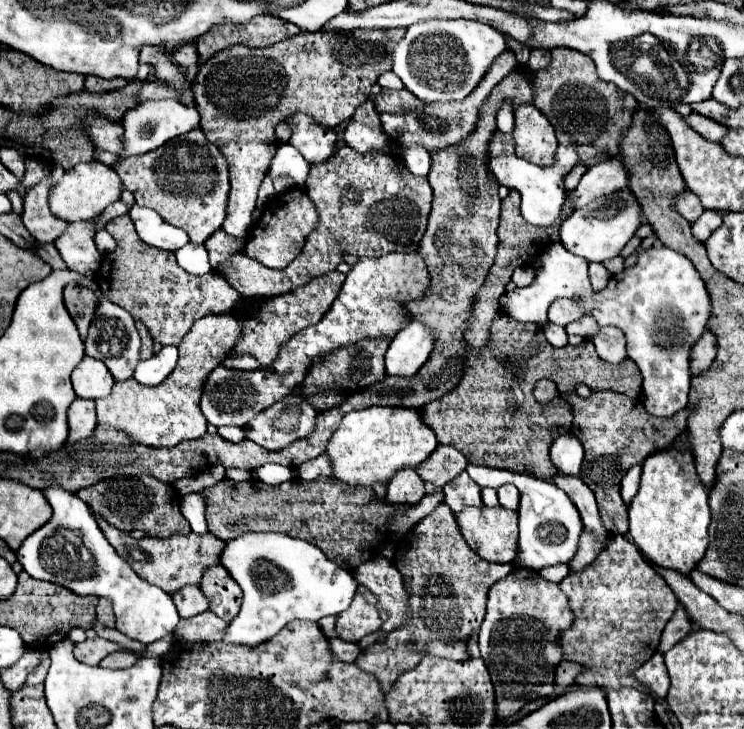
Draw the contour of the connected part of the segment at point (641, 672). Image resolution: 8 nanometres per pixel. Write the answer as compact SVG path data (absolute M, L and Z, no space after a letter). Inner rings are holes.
M660 651L652 659L648 659L634 675L656 697L666 697L666 691L670 689L670 677L668 677L668 671L664 667L664 655Z

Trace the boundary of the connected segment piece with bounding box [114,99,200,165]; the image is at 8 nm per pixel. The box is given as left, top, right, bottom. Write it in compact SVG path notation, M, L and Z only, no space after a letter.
M164 99L164 101L144 101L140 103L140 107L128 111L124 115L124 155L118 157L118 161L114 165L118 165L120 161L124 161L130 155L138 155L138 153L148 153L152 149L158 149L160 145L164 145L166 141L184 135L192 129L200 127L200 115L196 111L196 107L186 107L180 101L172 101L172 99Z

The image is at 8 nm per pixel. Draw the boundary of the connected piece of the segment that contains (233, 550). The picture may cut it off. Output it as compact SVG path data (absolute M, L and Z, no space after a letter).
M244 533L236 541L226 541L220 563L240 585L240 589L246 591L246 597L242 599L242 609L226 631L224 641L228 643L260 645L272 639L292 619L318 621L326 615L338 615L350 607L350 601L358 589L354 575L338 567L334 561L330 561L316 545L310 545L308 541L294 539L282 533Z

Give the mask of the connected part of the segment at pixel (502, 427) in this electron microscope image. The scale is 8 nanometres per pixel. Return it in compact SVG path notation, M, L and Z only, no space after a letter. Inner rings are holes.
M498 313L496 321L492 323L488 347L484 347L484 349L468 347L468 365L466 365L466 373L464 373L460 385L452 393L444 395L442 399L428 403L422 409L422 417L434 429L438 443L456 447L474 465L508 469L508 471L532 475L538 479L550 479L556 475L558 469L550 461L548 451L556 437L566 435L570 431L572 405L568 403L568 399L564 395L558 395L558 403L556 403L556 399L550 405L538 403L532 395L532 389L534 389L536 381L540 381L540 379L552 379L558 385L558 391L576 391L576 387L580 383L584 383L592 391L616 391L616 393L622 393L632 399L636 399L642 391L642 375L632 359L626 359L620 365L606 363L598 357L592 341L588 341L582 347L566 345L566 347L556 349L556 347L548 345L540 327L520 325L518 321L512 321L506 313Z

